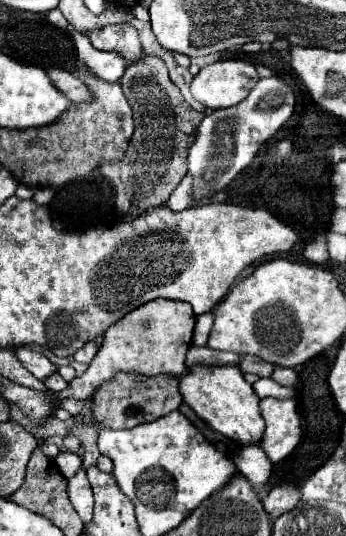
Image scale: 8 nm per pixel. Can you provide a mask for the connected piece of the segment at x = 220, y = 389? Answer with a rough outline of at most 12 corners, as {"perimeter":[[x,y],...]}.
{"perimeter":[[194,367],[186,405],[240,447],[260,443],[260,397],[238,367]]}

